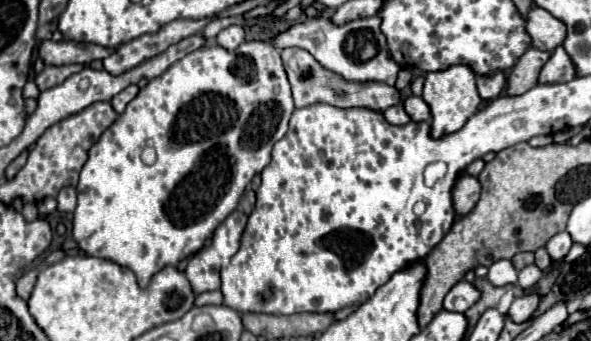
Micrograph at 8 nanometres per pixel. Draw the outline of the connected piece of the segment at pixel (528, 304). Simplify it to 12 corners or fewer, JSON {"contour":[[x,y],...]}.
{"contour":[[537,292],[525,294],[509,308],[509,318],[525,322],[539,308]]}

